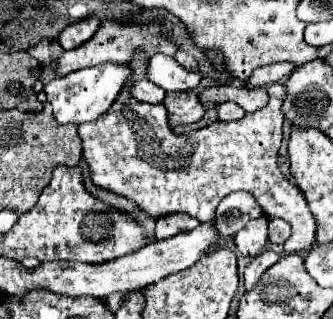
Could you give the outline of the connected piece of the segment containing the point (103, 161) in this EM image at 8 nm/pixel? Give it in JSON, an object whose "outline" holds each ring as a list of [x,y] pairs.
{"outline":[[[275,83],[267,87],[267,92],[267,105],[255,113],[246,113],[239,121],[215,121],[199,131],[175,135],[167,125],[163,105],[131,99],[127,89],[123,89],[99,121],[77,129],[93,185],[135,201],[151,219],[171,213],[189,213],[201,223],[215,221],[215,209],[225,195],[245,189],[267,215],[281,217],[291,225],[293,233],[287,245],[283,245],[287,253],[309,251],[315,245],[317,221],[297,185],[287,181],[277,167],[285,87]]]}

